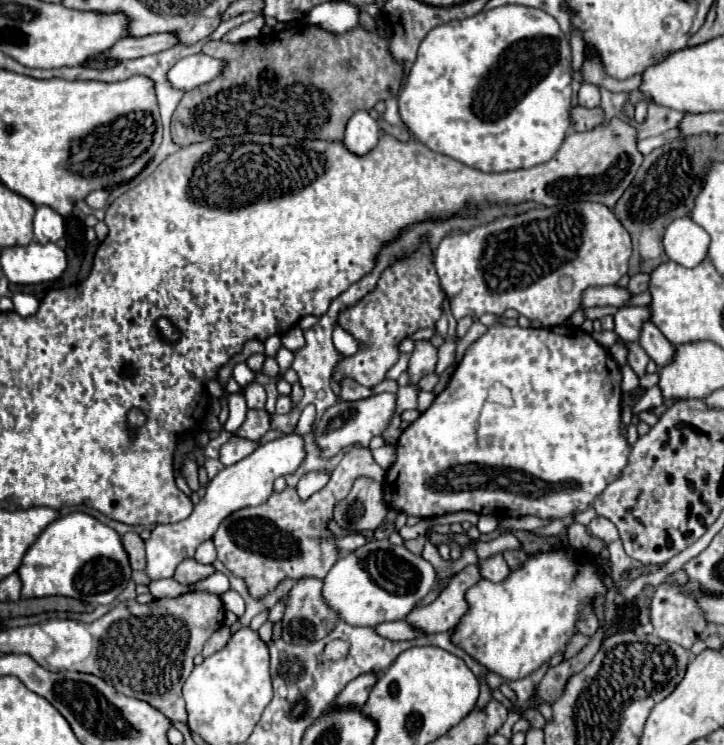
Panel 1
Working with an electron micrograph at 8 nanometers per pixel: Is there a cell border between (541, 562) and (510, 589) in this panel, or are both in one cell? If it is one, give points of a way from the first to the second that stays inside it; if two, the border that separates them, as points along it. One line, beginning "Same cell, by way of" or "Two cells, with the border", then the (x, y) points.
Same cell, by way of (522, 586)

